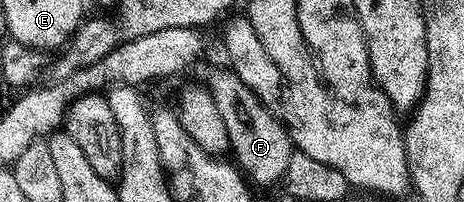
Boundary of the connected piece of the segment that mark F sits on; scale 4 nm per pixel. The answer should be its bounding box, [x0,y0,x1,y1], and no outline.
[210,68,294,186]

